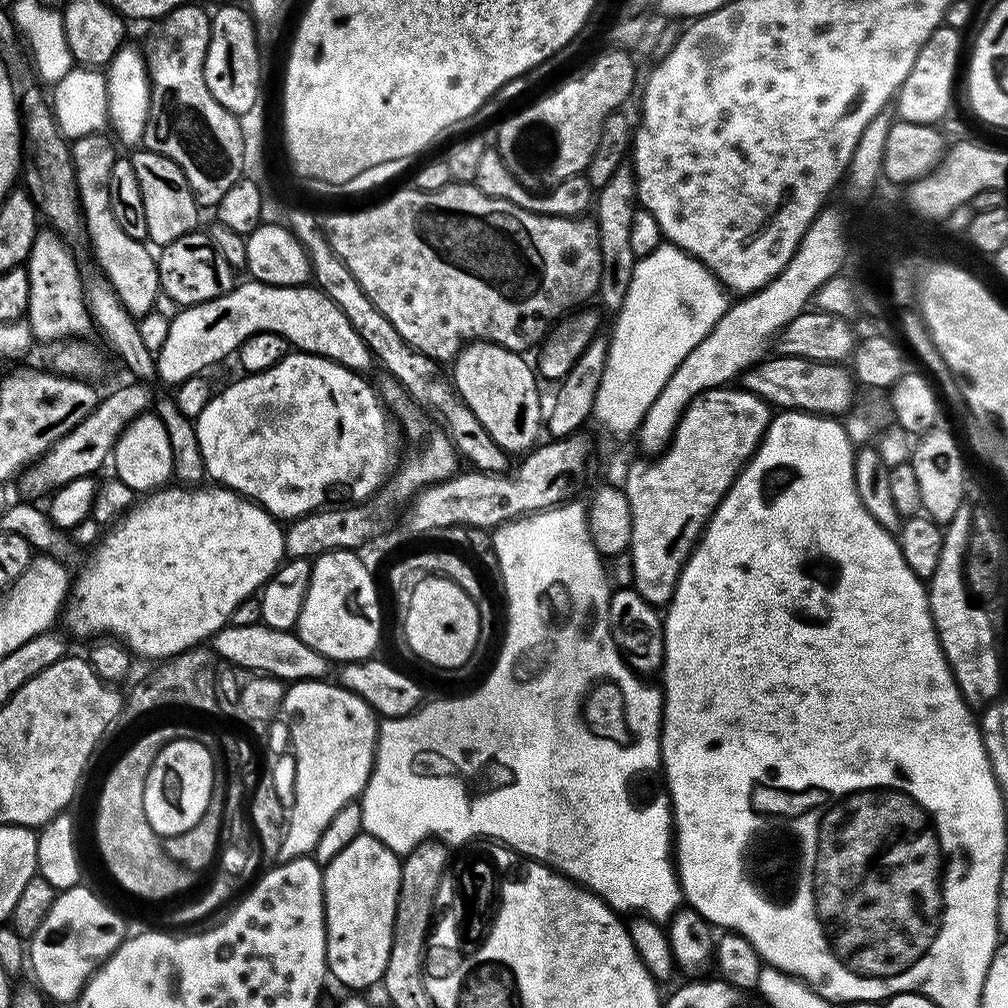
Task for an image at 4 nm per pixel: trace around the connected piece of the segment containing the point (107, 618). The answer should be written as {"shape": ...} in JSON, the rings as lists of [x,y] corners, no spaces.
{"shape":[[[163,486],[158,488],[155,491],[151,491],[147,493],[143,498],[137,499],[134,504],[122,516],[119,517],[107,529],[109,531],[105,534],[104,537],[100,540],[100,545],[97,546],[96,549],[92,552],[92,557],[88,560],[88,565],[85,566],[84,569],[81,570],[80,573],[75,573],[74,579],[70,584],[70,595],[66,601],[66,607],[62,612],[62,624],[64,620],[64,624],[69,628],[70,631],[73,632],[76,636],[92,636],[91,638],[99,637],[101,634],[111,634],[115,639],[123,642],[137,657],[147,658],[152,662],[159,662],[162,660],[167,660],[170,656],[177,656],[180,652],[185,652],[187,648],[194,648],[200,645],[203,645],[205,642],[211,641],[212,637],[216,635],[216,633],[220,632],[226,625],[231,621],[232,615],[234,614],[234,610],[238,606],[238,602],[242,602],[243,600],[247,600],[249,598],[255,597],[257,593],[263,589],[264,585],[267,584],[268,579],[276,573],[277,568],[280,567],[282,561],[285,559],[286,553],[284,550],[284,534],[285,529],[283,527],[279,528],[277,517],[274,517],[266,511],[265,508],[260,507],[259,504],[243,497],[238,492],[232,491],[230,488],[225,488],[223,486],[211,486],[212,488],[204,488],[205,486],[175,486],[176,488],[172,488],[173,486]]]}

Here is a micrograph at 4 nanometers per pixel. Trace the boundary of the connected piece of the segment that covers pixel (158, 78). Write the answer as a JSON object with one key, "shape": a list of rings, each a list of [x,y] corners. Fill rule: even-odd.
{"shape":[[[181,3],[180,7],[172,8],[166,15],[159,17],[151,25],[148,37],[142,43],[144,67],[148,73],[150,95],[153,109],[159,110],[164,100],[168,105],[164,112],[168,115],[168,129],[160,136],[159,151],[170,157],[182,170],[190,190],[201,201],[211,206],[219,204],[228,190],[242,179],[240,163],[246,160],[240,120],[228,109],[214,100],[214,96],[206,88],[203,77],[203,60],[207,52],[207,44],[211,38],[211,22],[209,13],[203,12],[196,4]]]}

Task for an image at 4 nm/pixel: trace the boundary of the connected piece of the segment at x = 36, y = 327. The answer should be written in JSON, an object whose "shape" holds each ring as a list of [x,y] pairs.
{"shape":[[[55,234],[37,235],[28,254],[26,267],[30,282],[30,298],[26,321],[32,328],[32,335],[37,341],[63,342],[69,338],[83,337],[87,328],[93,327],[92,317],[84,302],[85,281],[80,280],[80,268],[72,257],[67,243]]]}

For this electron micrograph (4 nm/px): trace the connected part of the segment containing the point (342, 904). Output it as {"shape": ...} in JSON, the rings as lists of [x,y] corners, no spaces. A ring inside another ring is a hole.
{"shape":[[[362,834],[358,838],[354,838],[354,842],[349,842],[343,850],[330,858],[330,862],[323,865],[324,869],[324,917],[326,918],[326,958],[328,959],[328,970],[331,979],[337,980],[344,988],[352,988],[348,990],[364,990],[360,988],[372,988],[381,983],[386,970],[386,962],[390,962],[390,946],[394,938],[394,918],[398,910],[398,890],[400,889],[400,866],[401,857],[394,851],[390,850],[390,846],[386,846],[382,842],[378,842],[378,838]]]}

